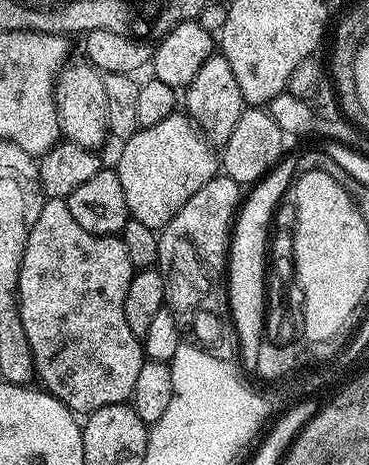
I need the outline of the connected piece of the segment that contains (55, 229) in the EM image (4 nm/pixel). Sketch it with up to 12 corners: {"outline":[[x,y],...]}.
{"outline":[[65,200],[29,226],[16,294],[41,388],[127,404],[134,265]]}

